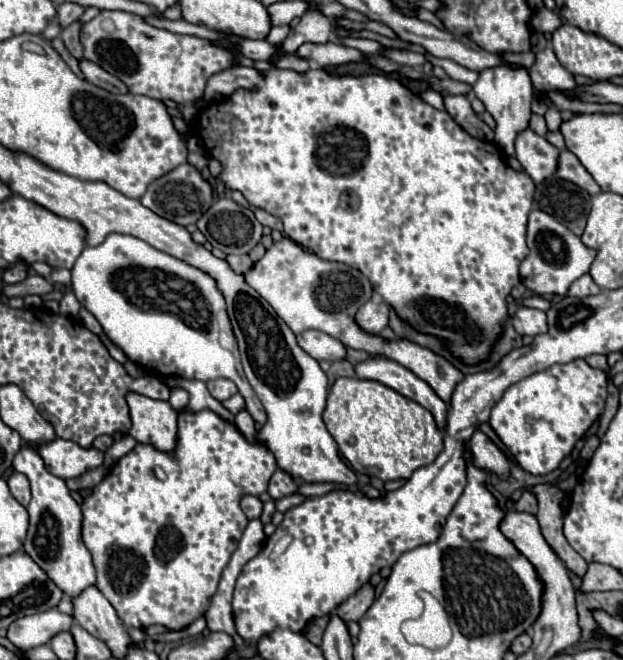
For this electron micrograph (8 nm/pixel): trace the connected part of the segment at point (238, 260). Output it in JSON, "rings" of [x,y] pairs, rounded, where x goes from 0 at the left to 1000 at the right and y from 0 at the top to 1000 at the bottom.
{"rings":[[[368,386],[364,398],[371,402],[371,408],[377,408],[377,414],[387,414],[387,417],[396,414],[406,402],[406,395],[396,386]]]}

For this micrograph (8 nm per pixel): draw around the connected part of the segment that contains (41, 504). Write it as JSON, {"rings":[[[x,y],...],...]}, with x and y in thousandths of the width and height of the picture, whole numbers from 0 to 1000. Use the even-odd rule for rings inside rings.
{"rings":[[[34,680],[21,695],[24,714],[43,720],[50,732],[50,762],[47,774],[47,805],[37,835],[75,868],[75,874],[114,905],[130,902],[133,892],[152,886],[152,859],[146,850],[143,832],[130,817],[130,771],[124,759],[111,750],[111,741],[101,726],[82,720],[56,680]]]}

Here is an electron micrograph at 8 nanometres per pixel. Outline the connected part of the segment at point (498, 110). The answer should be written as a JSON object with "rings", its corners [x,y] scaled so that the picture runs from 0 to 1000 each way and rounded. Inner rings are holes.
{"rings":[[[804,95],[798,102],[775,105],[769,111],[766,126],[759,129],[762,144],[775,153],[778,165],[795,177],[795,217],[811,235],[823,235],[823,217],[836,195],[846,195],[852,180],[852,150],[856,150],[856,126],[843,102],[820,102],[817,95]]]}

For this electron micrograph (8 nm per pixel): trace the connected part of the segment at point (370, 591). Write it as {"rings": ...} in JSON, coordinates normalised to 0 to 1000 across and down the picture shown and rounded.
{"rings":[[[589,883],[583,886],[583,892],[576,892],[570,902],[563,902],[557,911],[551,911],[551,917],[544,917],[544,923],[538,926],[554,944],[557,941],[576,941],[583,935],[583,929],[596,920],[602,908],[602,892]]]}

